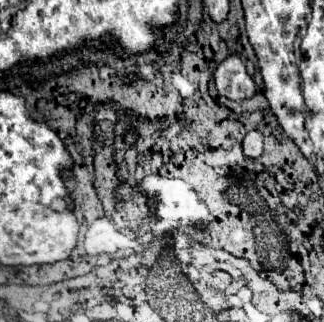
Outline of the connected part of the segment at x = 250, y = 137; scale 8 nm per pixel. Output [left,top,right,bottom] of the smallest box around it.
[243,132,263,158]

